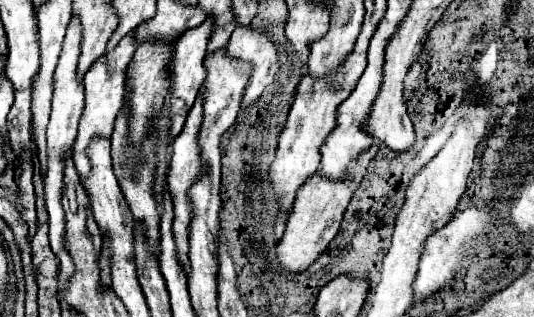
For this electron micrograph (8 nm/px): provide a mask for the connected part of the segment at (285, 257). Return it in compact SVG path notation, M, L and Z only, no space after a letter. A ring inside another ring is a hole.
M374 143L362 155L362 161L358 161L358 169L354 169L354 177L356 177L354 181L322 181L322 177L318 177L318 173L314 173L314 177L310 181L306 181L304 189L298 191L298 197L294 201L294 207L292 207L292 213L290 213L290 219L286 225L286 233L276 247L276 259L280 261L280 265L286 271L302 273L314 261L318 261L320 255L324 255L330 241L336 237L336 233L340 229L340 221L342 221L342 215L348 207L348 201L350 201L352 193L356 191L358 183L362 181L362 175L368 167L368 161L376 155L378 147L380 147L380 143Z

